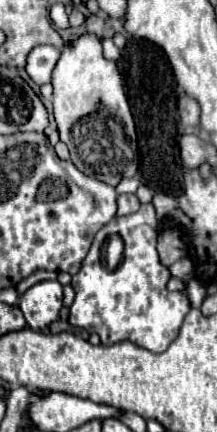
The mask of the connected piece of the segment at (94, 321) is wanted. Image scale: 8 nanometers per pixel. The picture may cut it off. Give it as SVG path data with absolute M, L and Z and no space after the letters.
M141 204L135 214L113 218L113 222L109 224L109 232L115 232L123 238L123 258L115 270L105 268L101 264L99 252L105 236L101 236L101 232L95 236L89 254L81 262L81 268L71 282L75 300L71 304L69 324L85 328L91 334L99 334L101 344L129 340L151 352L165 352L177 338L183 318L191 310L191 302L185 294L167 290L167 280L171 278L171 274L165 266L161 266L155 250L159 222L155 218L153 204Z

